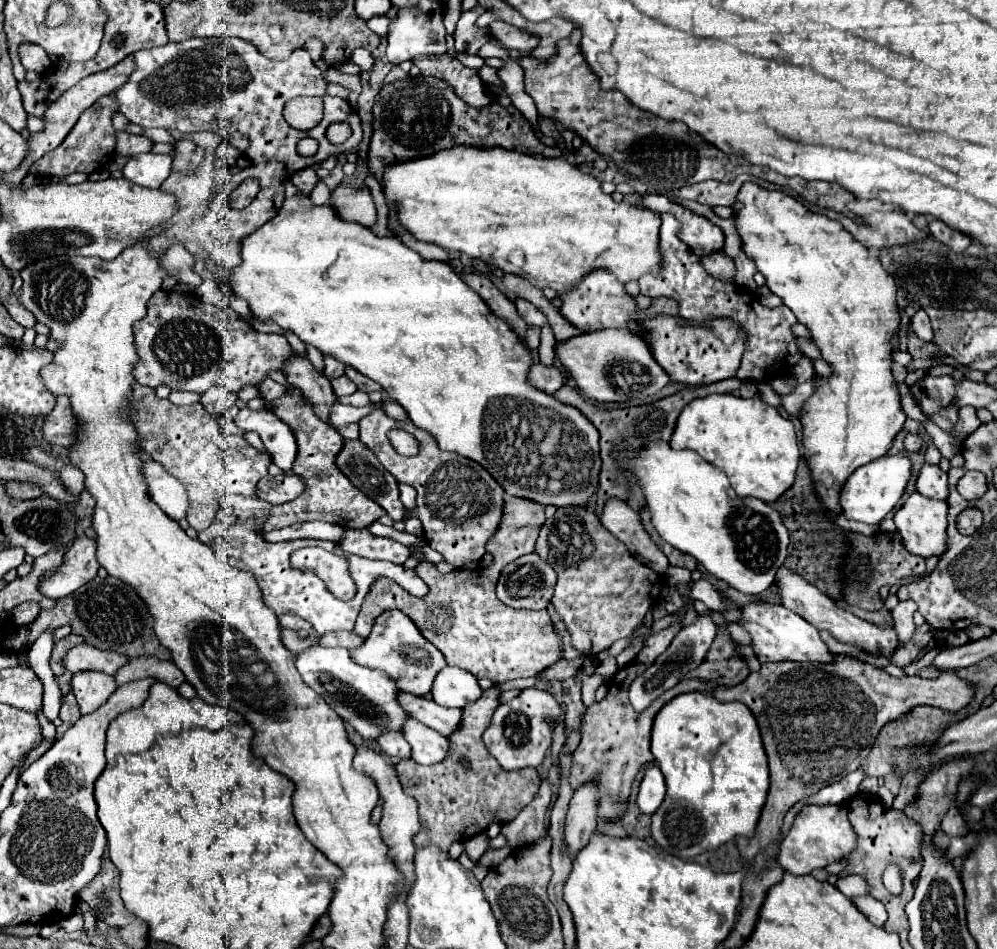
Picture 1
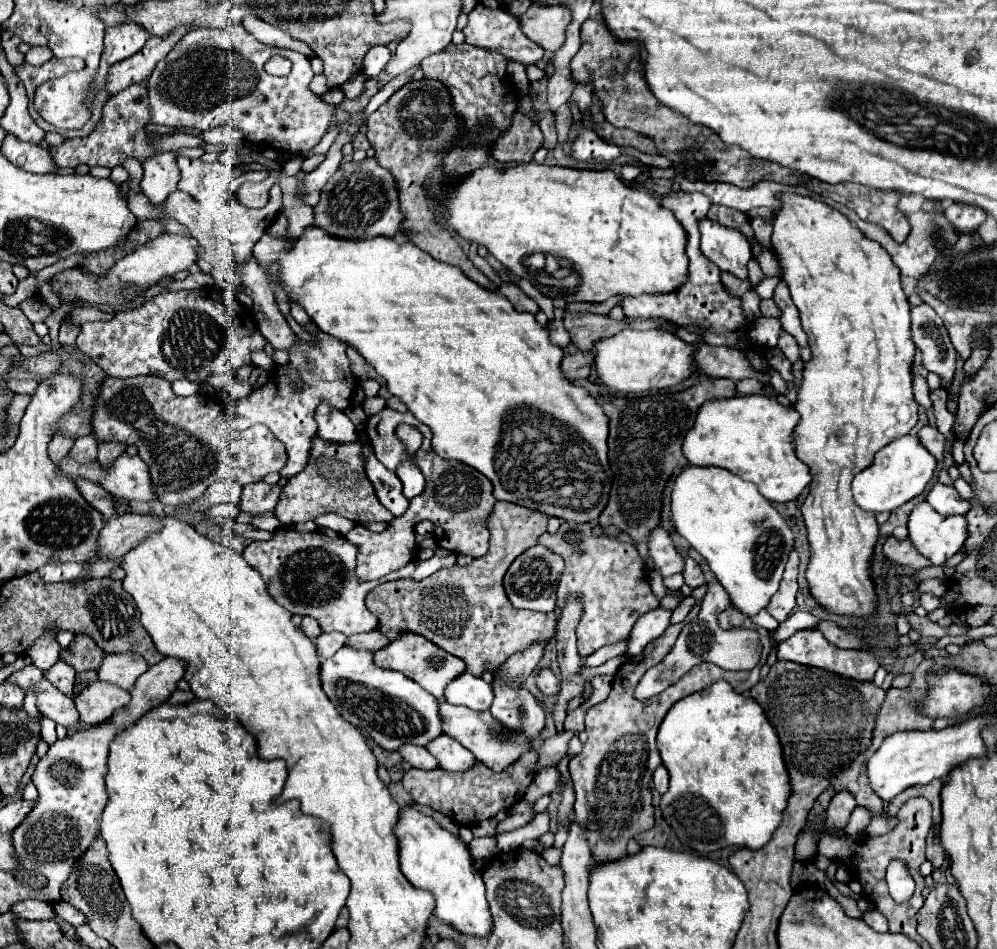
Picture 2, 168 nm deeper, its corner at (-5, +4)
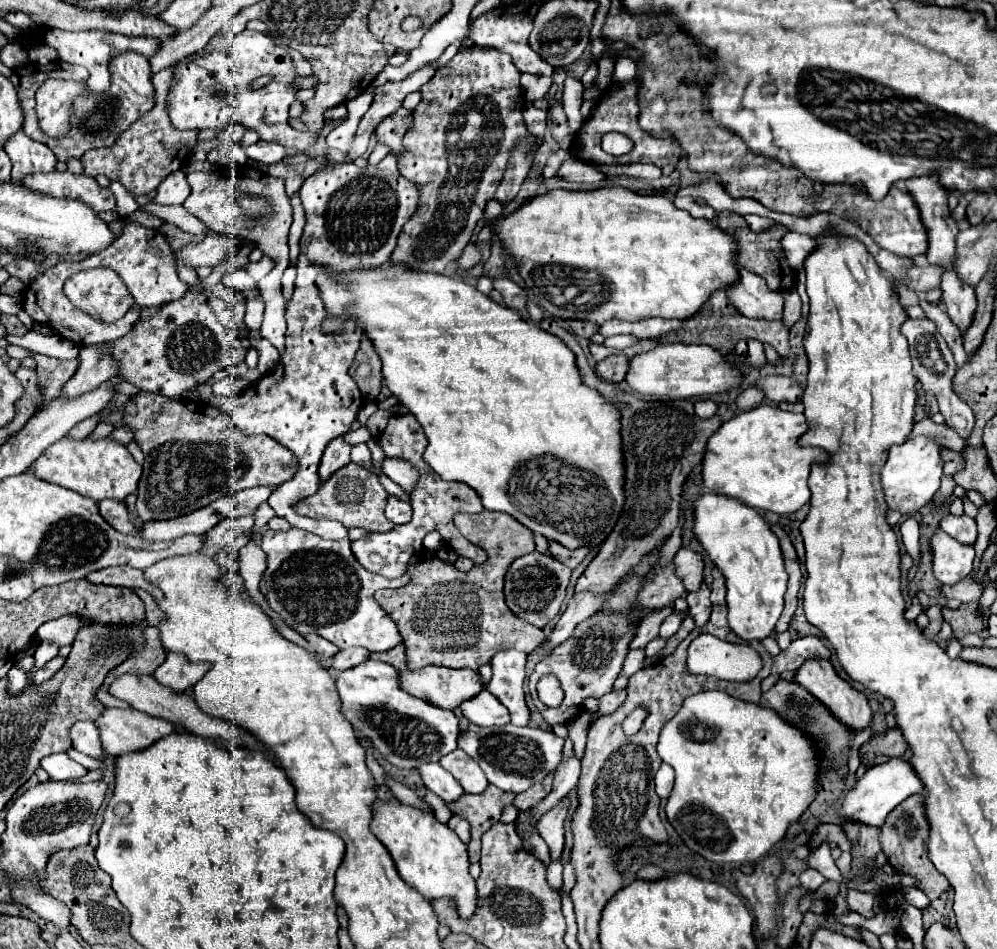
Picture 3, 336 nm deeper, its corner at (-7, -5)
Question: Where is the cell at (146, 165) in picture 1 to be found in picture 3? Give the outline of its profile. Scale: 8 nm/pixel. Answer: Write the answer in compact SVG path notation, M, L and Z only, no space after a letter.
M173 171L159 183L159 187L155 189L153 201L159 205L181 205L189 197L189 193L191 193L191 187L185 179L185 173Z

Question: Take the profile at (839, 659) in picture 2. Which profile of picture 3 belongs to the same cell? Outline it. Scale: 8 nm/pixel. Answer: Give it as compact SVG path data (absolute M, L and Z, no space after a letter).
M811 657L807 661L803 661L803 665L799 669L795 669L793 679L801 685L805 685L805 689L809 689L813 695L817 695L819 701L823 701L825 705L829 705L829 709L833 709L833 713L837 713L837 717L841 717L841 721L845 721L845 725L849 725L849 729L857 729L861 731L863 727L869 725L873 711L869 707L869 699L865 693L857 691L855 687L851 687L845 679L841 679L837 675L837 671L833 669L829 659L821 659L821 657Z

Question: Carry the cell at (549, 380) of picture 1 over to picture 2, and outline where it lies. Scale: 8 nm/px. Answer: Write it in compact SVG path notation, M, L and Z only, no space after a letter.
M575 352L575 354L567 354L563 358L563 366L561 368L563 368L563 374L569 380L587 378L591 374L593 362L595 362L595 354L591 354L591 352Z

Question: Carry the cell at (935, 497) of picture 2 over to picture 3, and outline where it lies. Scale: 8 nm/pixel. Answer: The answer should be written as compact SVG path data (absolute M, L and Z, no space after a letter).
M947 513L947 515L941 519L939 527L941 527L945 533L949 533L951 537L955 537L957 541L961 541L961 543L973 543L975 537L977 537L977 523L975 523L975 519L971 519L971 517L967 517L967 515L957 517L957 515L953 515L953 513Z

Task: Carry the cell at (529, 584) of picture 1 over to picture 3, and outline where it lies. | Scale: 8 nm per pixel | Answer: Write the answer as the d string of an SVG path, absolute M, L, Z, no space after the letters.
M539 551L527 553L519 559L515 559L505 575L505 599L507 607L521 617L527 623L533 623L537 627L545 627L561 609L565 589L569 585L571 569L563 563L551 559L549 555L543 555Z

